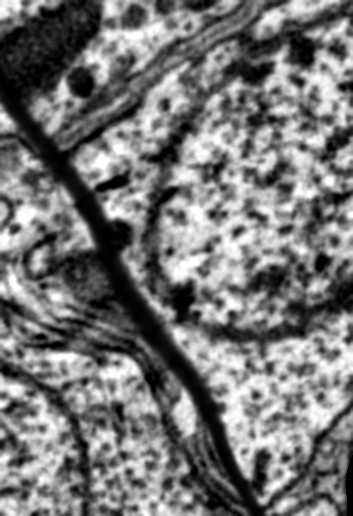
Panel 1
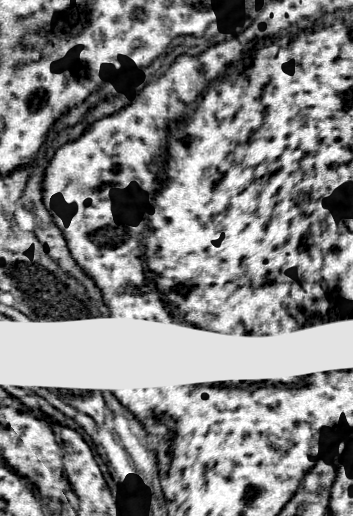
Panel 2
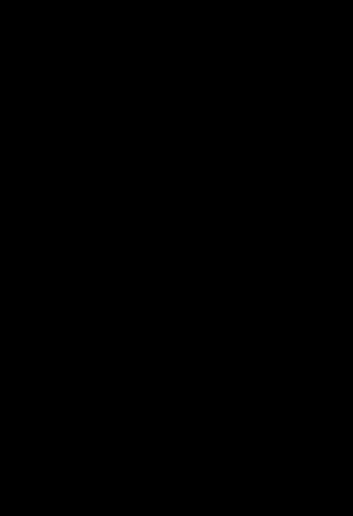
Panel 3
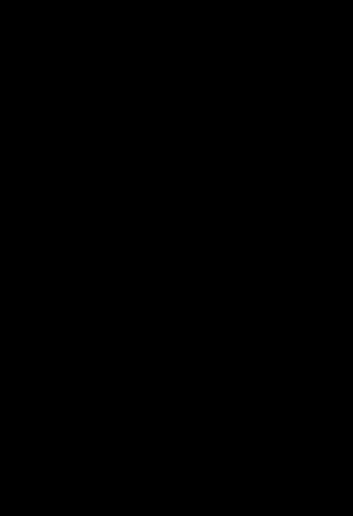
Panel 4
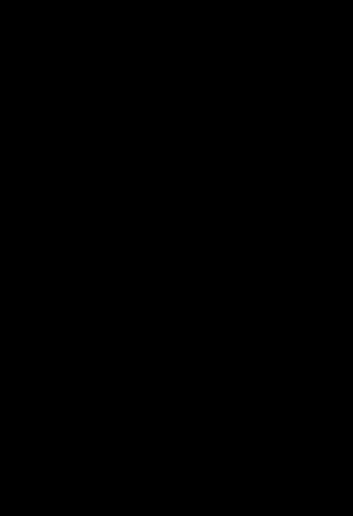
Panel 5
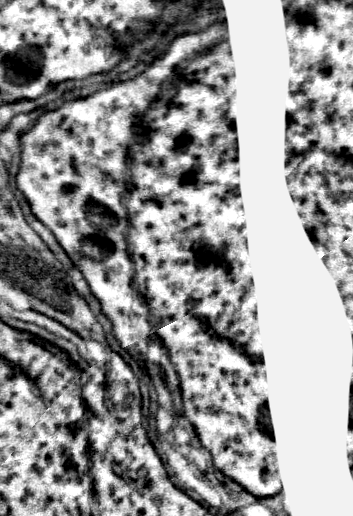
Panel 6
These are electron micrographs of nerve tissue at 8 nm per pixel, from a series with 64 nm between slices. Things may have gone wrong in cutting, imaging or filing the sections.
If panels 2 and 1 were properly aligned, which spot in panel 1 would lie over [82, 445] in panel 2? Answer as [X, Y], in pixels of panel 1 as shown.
[133, 364]

